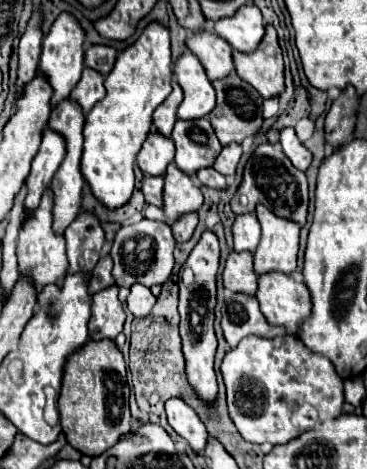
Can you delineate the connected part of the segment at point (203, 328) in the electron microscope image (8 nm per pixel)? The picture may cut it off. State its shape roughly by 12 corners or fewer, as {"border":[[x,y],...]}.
{"border":[[205,232],[187,258],[195,284],[179,294],[187,382],[215,404],[215,274],[219,242]]}

